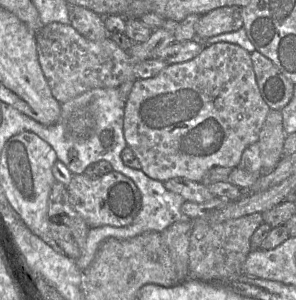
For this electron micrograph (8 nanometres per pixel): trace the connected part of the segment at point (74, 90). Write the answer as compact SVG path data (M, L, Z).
M49 23L36 32L38 59L52 95L61 104L95 88L118 88L127 81L137 81L158 75L168 65L159 59L134 61L127 51L117 46L111 38L92 41L83 37L71 25Z

